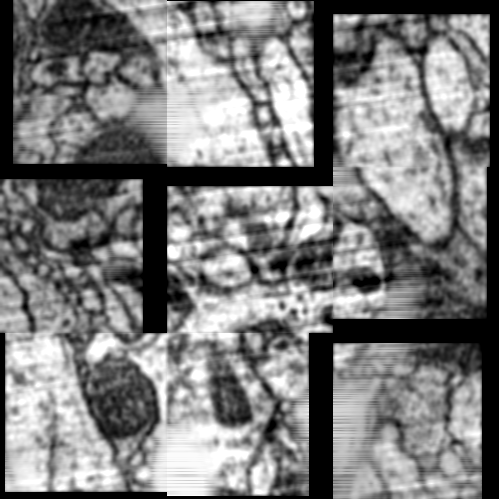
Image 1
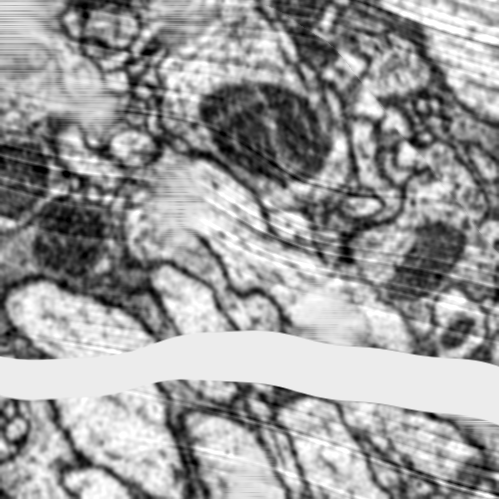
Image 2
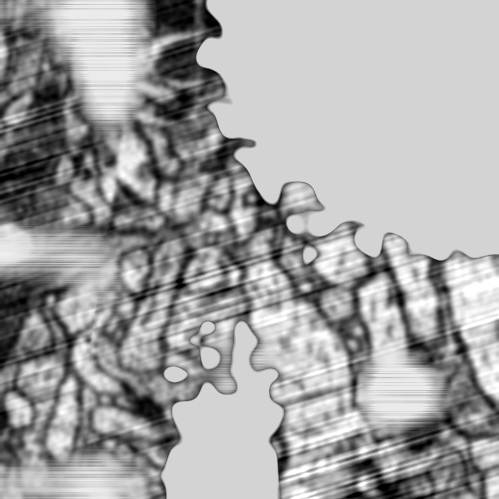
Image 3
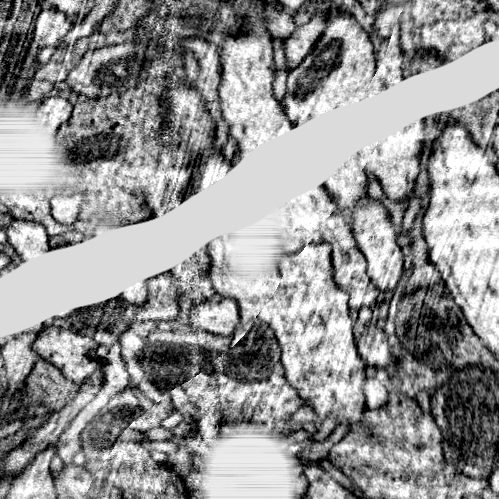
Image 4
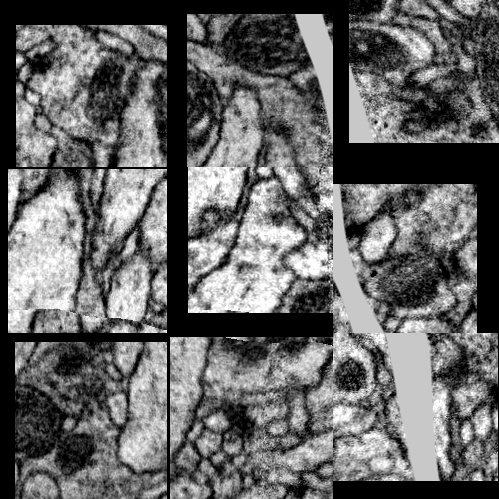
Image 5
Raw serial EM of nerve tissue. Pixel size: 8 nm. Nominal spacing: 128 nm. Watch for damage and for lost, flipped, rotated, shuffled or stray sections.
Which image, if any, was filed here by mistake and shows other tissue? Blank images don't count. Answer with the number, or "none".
none

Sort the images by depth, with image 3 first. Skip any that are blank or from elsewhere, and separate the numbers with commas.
3, 5, 4, 2, 1

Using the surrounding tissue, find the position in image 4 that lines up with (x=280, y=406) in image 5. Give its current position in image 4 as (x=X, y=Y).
(x=203, y=399)

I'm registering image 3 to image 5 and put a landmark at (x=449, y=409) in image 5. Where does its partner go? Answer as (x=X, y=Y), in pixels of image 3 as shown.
(x=42, y=445)

